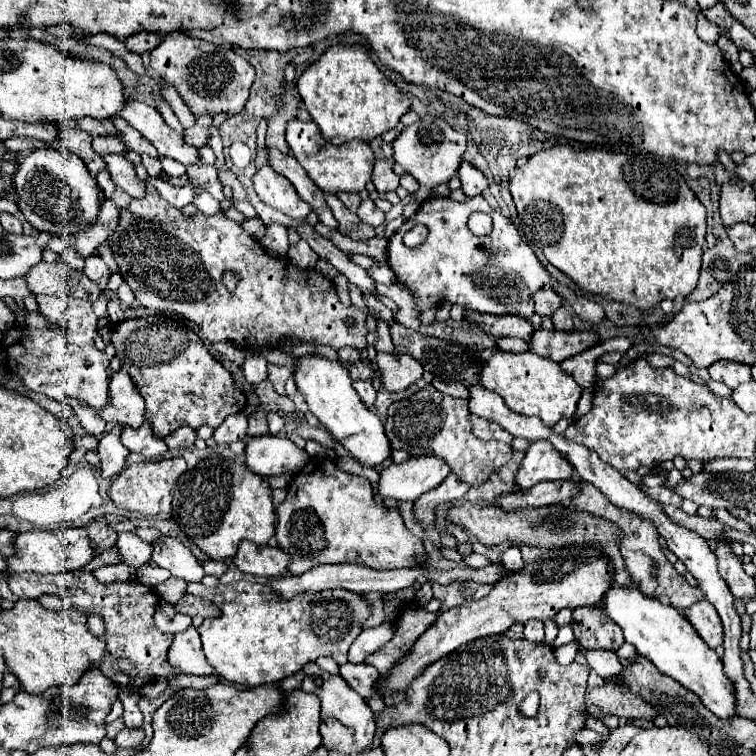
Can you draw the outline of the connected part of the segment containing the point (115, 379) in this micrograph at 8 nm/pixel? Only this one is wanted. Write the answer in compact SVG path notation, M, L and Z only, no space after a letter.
M122 369L110 375L108 405L104 407L102 417L108 423L122 423L128 427L138 427L144 423L142 395L134 389L134 381L130 381L130 375Z

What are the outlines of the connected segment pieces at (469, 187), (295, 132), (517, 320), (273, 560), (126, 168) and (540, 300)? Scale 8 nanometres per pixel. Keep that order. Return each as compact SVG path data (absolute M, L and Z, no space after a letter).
M464 161L458 169L458 177L462 181L462 191L468 197L476 197L480 195L484 189L488 189L488 179L484 177L484 173L480 169L476 169L472 163Z
M294 119L286 127L286 143L292 151L292 155L298 159L298 163L306 169L310 179L324 191L324 193L340 193L340 191L352 191L360 193L366 183L370 181L370 173L374 167L374 153L368 147L368 143L356 139L346 141L342 145L332 145L322 139L318 125L314 121L300 121Z
M484 315L484 323L478 323L490 337L520 337L530 339L530 333L534 333L534 327L524 317L490 317Z
M242 541L238 547L238 553L234 555L232 563L242 571L250 575L262 575L262 577L280 577L288 571L290 557L270 545L256 545L252 541Z
M104 155L104 163L116 187L122 187L130 197L142 197L146 185L138 179L134 165L124 155Z
M544 287L540 289L536 295L534 295L534 309L538 315L552 315L552 309L560 307L562 305L562 299L558 295L554 295L550 291L550 287Z

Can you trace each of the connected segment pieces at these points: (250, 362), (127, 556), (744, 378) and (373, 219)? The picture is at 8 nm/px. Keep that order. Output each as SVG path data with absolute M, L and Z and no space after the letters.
M252 353L244 359L244 365L242 365L242 373L246 377L248 383L260 383L266 379L266 355L264 353Z
M118 533L116 545L122 555L123 562L138 569L152 555L152 543L142 541L136 533Z
M718 361L718 365L710 365L708 373L714 381L720 381L728 385L730 389L736 389L740 383L752 381L750 367L748 365L738 365L734 361Z
M368 199L368 201L362 201L362 205L360 205L360 209L358 209L358 217L360 217L364 223L368 223L368 225L378 227L378 225L384 223L384 217L386 217L386 215L374 205L372 199Z

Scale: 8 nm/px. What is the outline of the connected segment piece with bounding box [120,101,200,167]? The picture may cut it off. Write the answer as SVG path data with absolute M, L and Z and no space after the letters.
M130 101L120 111L120 117L124 117L130 127L134 127L144 139L148 139L158 149L160 157L170 157L186 167L200 163L198 149L186 145L182 135L170 129L154 107L140 101Z

